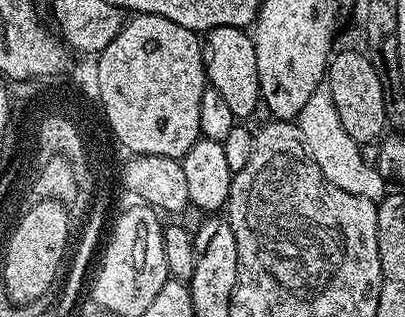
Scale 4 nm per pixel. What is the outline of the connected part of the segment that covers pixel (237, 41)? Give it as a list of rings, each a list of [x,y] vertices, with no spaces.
[[[219,26],[207,31],[202,38],[204,51],[204,77],[207,85],[226,100],[230,112],[237,120],[248,120],[261,105],[260,85],[258,84],[258,56],[254,56],[252,35],[247,29],[238,26]]]

